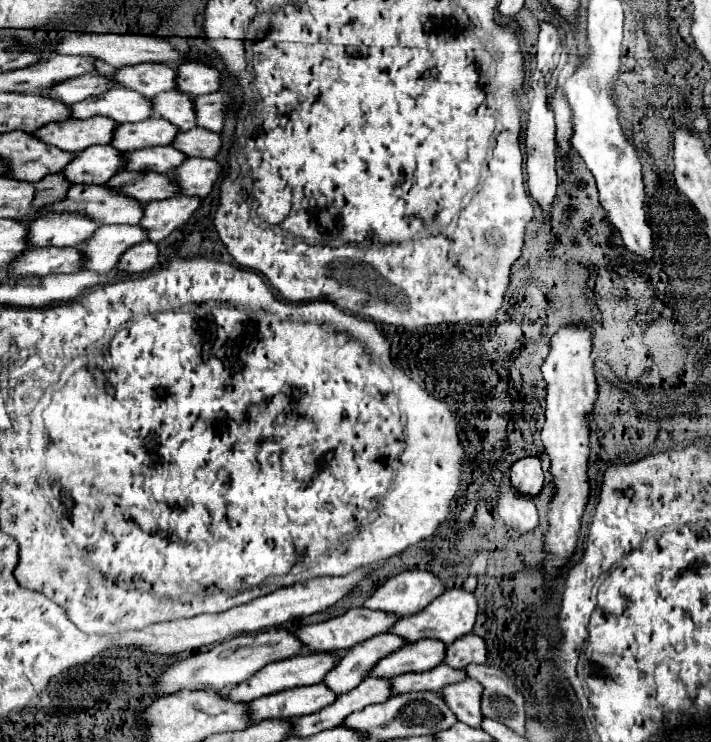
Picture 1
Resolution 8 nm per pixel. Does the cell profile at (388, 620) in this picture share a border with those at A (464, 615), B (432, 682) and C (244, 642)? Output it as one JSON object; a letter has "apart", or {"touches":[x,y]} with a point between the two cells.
{"A":{"touches":[394,625]},"B":"apart","C":{"touches":[299,639]}}

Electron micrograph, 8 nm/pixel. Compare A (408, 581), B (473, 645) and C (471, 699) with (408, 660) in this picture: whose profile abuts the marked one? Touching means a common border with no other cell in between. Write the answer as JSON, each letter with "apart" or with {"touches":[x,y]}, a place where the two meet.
{"A":"apart","B":{"touches":[444,653]},"C":"apart"}

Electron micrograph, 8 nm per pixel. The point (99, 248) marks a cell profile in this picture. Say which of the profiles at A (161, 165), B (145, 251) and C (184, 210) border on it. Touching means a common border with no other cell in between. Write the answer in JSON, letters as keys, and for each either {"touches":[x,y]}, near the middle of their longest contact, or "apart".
{"A":"apart","B":{"touches":[128,249]},"C":{"touches":[144,230]}}

